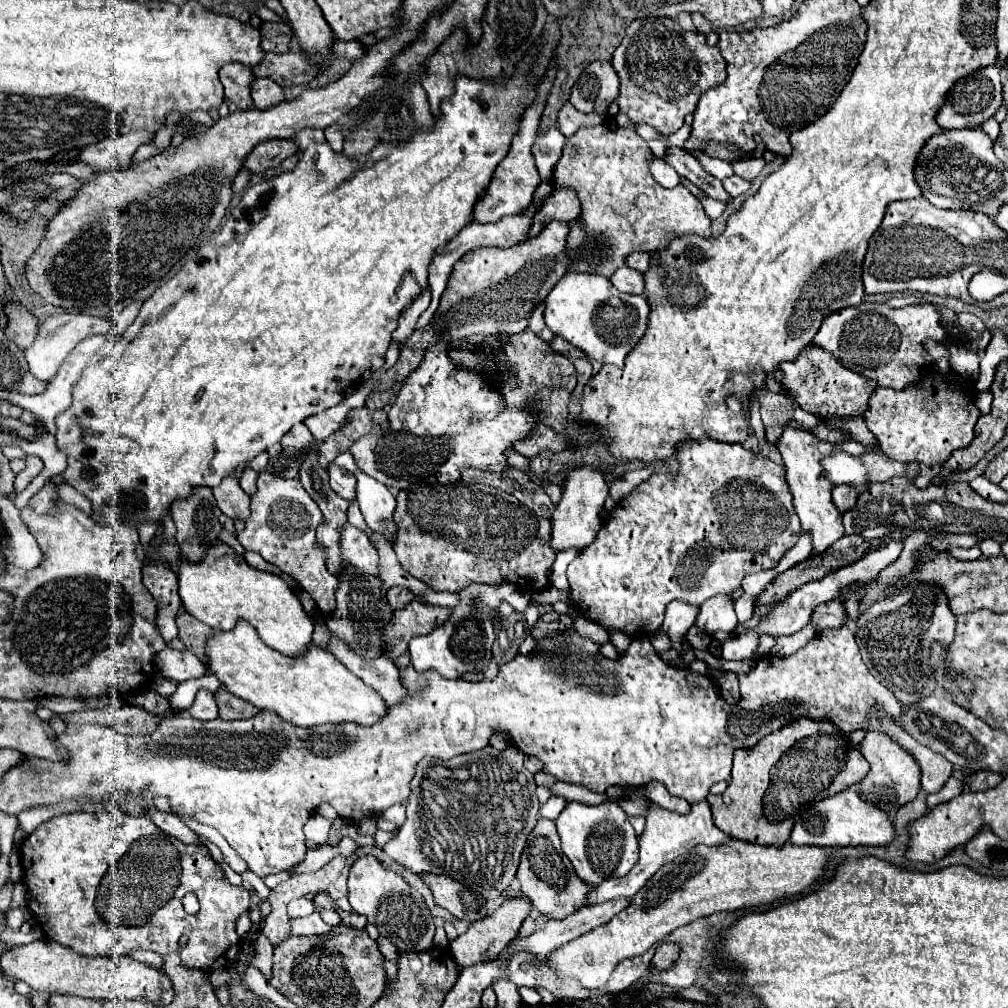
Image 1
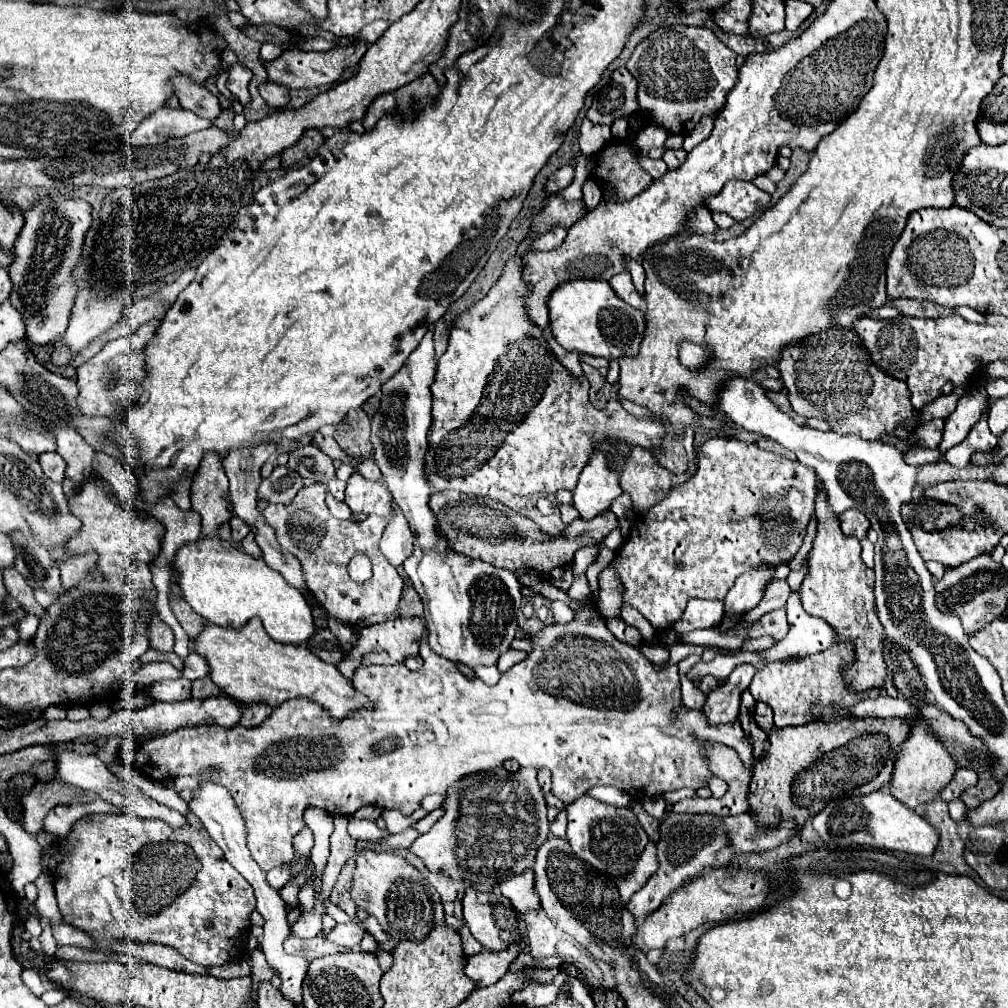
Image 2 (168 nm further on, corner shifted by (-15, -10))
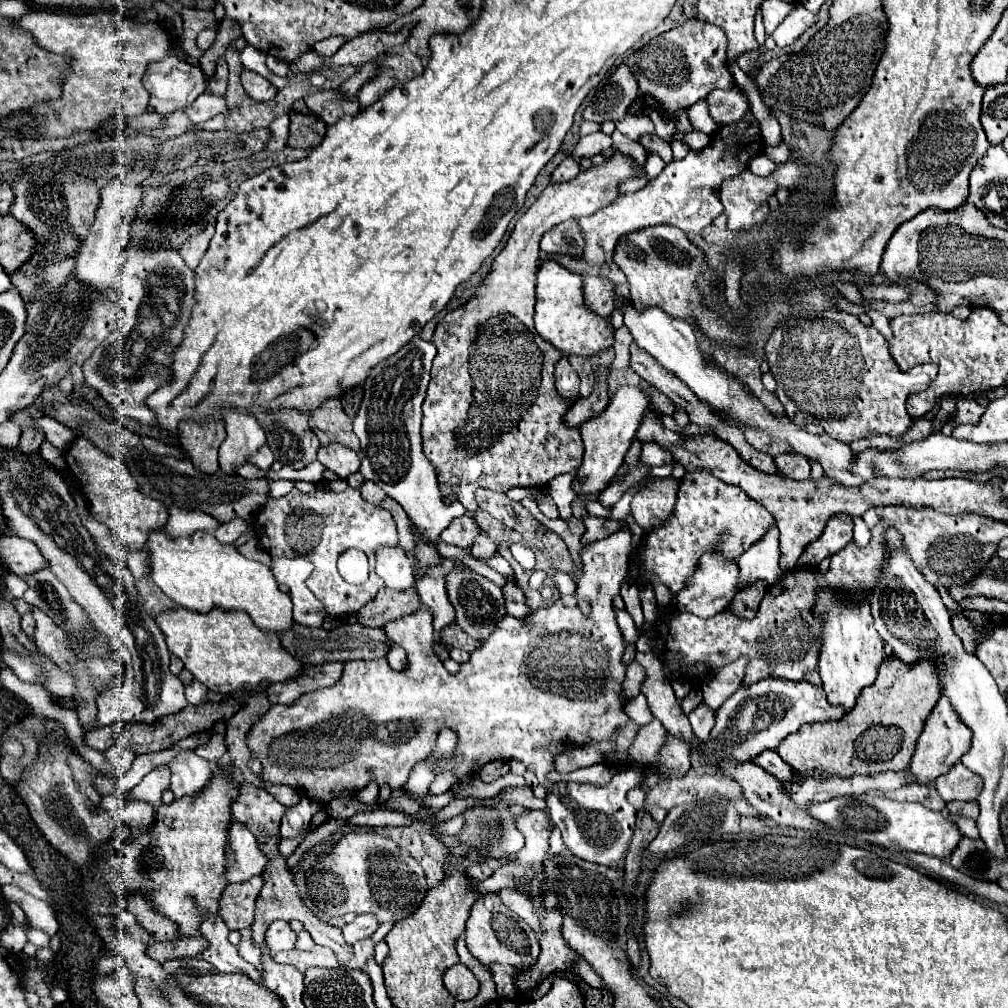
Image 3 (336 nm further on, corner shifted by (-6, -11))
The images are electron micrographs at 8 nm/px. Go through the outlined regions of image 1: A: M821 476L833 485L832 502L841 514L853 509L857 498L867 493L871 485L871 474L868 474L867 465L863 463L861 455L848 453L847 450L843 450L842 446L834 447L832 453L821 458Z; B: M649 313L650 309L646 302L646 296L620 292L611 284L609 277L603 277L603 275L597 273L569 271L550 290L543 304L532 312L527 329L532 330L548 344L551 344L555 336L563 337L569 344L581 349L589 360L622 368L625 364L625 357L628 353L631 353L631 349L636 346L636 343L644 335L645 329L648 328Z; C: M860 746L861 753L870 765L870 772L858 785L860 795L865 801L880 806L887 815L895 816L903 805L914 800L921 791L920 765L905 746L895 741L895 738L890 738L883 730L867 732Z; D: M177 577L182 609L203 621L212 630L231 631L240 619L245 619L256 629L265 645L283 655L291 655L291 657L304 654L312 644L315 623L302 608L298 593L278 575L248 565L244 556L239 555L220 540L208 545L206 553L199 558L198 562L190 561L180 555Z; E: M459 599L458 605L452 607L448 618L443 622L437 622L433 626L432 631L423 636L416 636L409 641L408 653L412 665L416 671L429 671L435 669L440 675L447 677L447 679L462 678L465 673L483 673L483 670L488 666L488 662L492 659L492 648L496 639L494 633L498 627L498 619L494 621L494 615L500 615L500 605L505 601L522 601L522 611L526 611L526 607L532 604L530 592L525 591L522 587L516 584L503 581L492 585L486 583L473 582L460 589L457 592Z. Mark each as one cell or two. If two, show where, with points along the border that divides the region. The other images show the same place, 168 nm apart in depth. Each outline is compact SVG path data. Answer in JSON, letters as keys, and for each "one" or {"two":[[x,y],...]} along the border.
{"A":{"two":[[833,486],[847,484],[858,496]]},"B":{"two":[[543,304],[542,315],[544,324],[554,336]]},"C":"one","D":"one","E":"one"}

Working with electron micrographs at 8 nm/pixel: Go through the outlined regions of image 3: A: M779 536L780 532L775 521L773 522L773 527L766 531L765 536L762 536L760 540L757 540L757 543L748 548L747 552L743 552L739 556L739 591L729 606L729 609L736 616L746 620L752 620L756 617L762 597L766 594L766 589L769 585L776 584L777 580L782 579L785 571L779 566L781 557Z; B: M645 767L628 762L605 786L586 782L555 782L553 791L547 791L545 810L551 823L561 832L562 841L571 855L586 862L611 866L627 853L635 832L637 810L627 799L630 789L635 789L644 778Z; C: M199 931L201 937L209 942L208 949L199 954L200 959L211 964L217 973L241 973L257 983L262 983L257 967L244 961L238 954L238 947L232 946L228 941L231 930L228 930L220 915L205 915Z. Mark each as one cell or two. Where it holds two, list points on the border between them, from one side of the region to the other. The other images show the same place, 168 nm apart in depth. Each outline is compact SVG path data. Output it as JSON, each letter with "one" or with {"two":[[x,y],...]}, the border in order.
{"A":{"two":[[768,585],[763,580],[757,580],[739,589]]},"B":"one","C":"one"}

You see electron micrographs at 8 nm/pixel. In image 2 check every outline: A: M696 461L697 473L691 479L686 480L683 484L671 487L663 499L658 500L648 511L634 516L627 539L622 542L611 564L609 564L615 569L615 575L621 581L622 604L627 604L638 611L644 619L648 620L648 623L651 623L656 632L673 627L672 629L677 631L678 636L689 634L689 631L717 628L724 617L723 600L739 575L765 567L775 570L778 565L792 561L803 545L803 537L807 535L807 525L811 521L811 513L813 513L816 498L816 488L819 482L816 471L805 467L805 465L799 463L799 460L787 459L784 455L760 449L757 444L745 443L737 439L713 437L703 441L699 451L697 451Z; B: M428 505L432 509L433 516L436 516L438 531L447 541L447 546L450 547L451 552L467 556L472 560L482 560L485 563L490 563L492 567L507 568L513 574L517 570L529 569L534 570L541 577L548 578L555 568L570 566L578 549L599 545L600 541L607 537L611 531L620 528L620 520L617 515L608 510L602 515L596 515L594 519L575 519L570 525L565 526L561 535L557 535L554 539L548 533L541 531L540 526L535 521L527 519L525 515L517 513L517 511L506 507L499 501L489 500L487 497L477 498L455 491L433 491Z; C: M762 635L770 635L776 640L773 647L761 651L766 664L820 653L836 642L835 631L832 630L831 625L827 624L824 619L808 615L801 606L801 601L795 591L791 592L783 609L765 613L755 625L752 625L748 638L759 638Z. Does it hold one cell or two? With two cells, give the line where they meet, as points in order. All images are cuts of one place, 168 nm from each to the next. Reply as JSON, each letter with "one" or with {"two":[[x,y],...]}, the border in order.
{"A":{"two":[[722,600],[692,598],[685,605],[682,614],[673,626]]},"B":"one","C":{"two":[[784,607],[788,630],[782,638],[776,640]]}}

